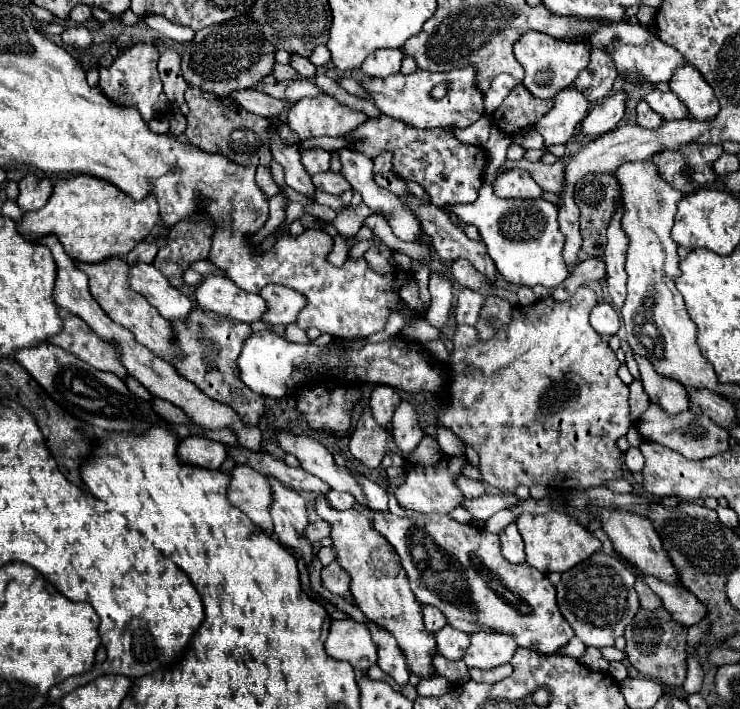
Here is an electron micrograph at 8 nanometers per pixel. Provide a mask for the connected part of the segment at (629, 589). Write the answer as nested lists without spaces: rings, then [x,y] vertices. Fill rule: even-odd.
[[[593,553],[583,563],[561,575],[557,583],[557,605],[561,615],[569,621],[575,635],[587,647],[611,647],[623,635],[629,621],[639,611],[639,599],[633,589],[635,575],[617,559],[603,553]]]

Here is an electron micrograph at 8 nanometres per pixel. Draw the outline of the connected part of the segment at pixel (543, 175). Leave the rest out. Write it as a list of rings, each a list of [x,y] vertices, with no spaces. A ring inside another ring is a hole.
[[[557,159],[553,165],[543,165],[543,163],[531,163],[531,161],[505,161],[499,169],[499,173],[503,171],[509,171],[509,169],[525,169],[537,183],[543,191],[549,191],[549,193],[561,193],[561,181],[563,181],[563,169],[565,169],[565,163],[563,159]]]

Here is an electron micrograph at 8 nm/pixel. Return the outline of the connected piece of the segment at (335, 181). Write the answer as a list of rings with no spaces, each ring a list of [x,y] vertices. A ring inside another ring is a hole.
[[[333,171],[313,175],[313,183],[315,183],[315,187],[319,187],[325,193],[331,193],[331,195],[341,195],[343,191],[351,189],[349,181],[341,173],[333,173]]]

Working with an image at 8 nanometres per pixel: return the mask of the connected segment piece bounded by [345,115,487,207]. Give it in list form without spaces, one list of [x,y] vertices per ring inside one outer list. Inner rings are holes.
[[[389,115],[369,117],[365,123],[361,123],[357,129],[353,129],[349,135],[345,135],[345,141],[349,143],[347,149],[353,149],[357,153],[365,153],[367,157],[375,159],[377,155],[391,151],[395,173],[401,179],[417,181],[423,185],[429,193],[429,199],[433,205],[443,207],[445,203],[471,203],[477,199],[477,193],[483,185],[483,173],[487,165],[487,153],[479,145],[469,145],[459,141],[453,135],[455,127],[447,129],[413,129],[409,125],[403,125],[403,121],[397,121]]]

